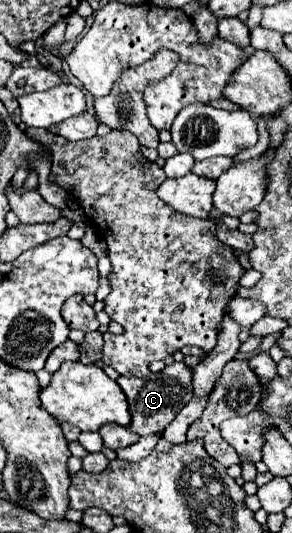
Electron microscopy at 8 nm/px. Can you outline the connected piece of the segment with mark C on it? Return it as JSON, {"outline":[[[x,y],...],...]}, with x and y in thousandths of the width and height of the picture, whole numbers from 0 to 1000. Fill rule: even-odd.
{"outline":[[[630,679],[575,683],[555,698],[507,702],[493,709],[425,709],[425,705],[411,705],[397,717],[411,720],[411,728],[432,739],[432,750],[445,758],[445,777],[452,777],[445,807],[466,811],[473,818],[555,814],[562,803],[603,784],[603,777],[658,750],[651,705],[658,705],[658,694]]]}

